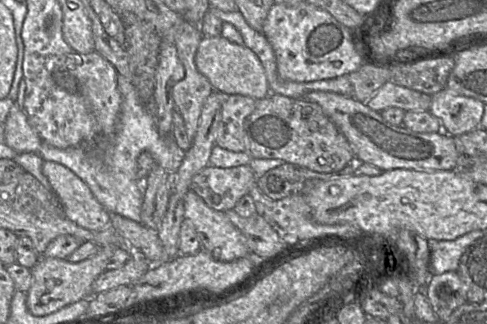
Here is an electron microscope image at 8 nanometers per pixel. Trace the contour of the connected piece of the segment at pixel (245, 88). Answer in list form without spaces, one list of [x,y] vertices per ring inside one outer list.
[[[221,35],[203,37],[196,52],[195,64],[217,92],[248,96],[255,100],[261,100],[270,93],[265,69],[256,54],[245,45],[235,44]]]

